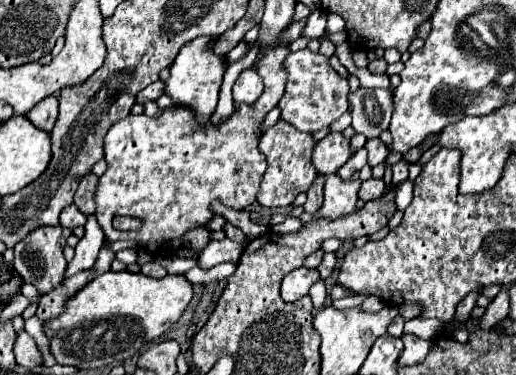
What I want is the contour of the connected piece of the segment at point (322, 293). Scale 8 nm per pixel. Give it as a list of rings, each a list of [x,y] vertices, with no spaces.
[[[316,282],[316,284],[312,286],[310,298],[312,298],[312,302],[314,302],[316,308],[322,308],[322,304],[324,304],[324,300],[326,300],[326,288],[324,288],[324,282]]]

